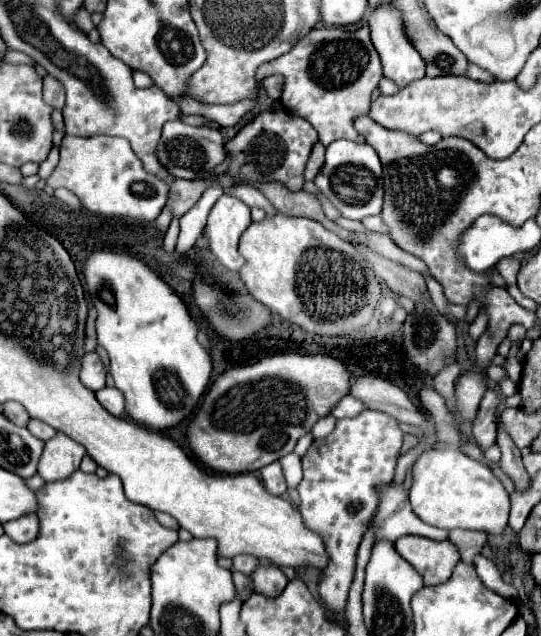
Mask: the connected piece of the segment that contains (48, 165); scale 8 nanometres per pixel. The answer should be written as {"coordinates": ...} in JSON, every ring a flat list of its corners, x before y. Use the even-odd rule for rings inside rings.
{"coordinates":[[54,146,52,150,50,150,50,154,48,154,48,158,40,164,40,170,38,170,38,176,42,178,42,180,46,180,50,174,52,174,52,170,56,168,56,164,58,164,58,148]]}

